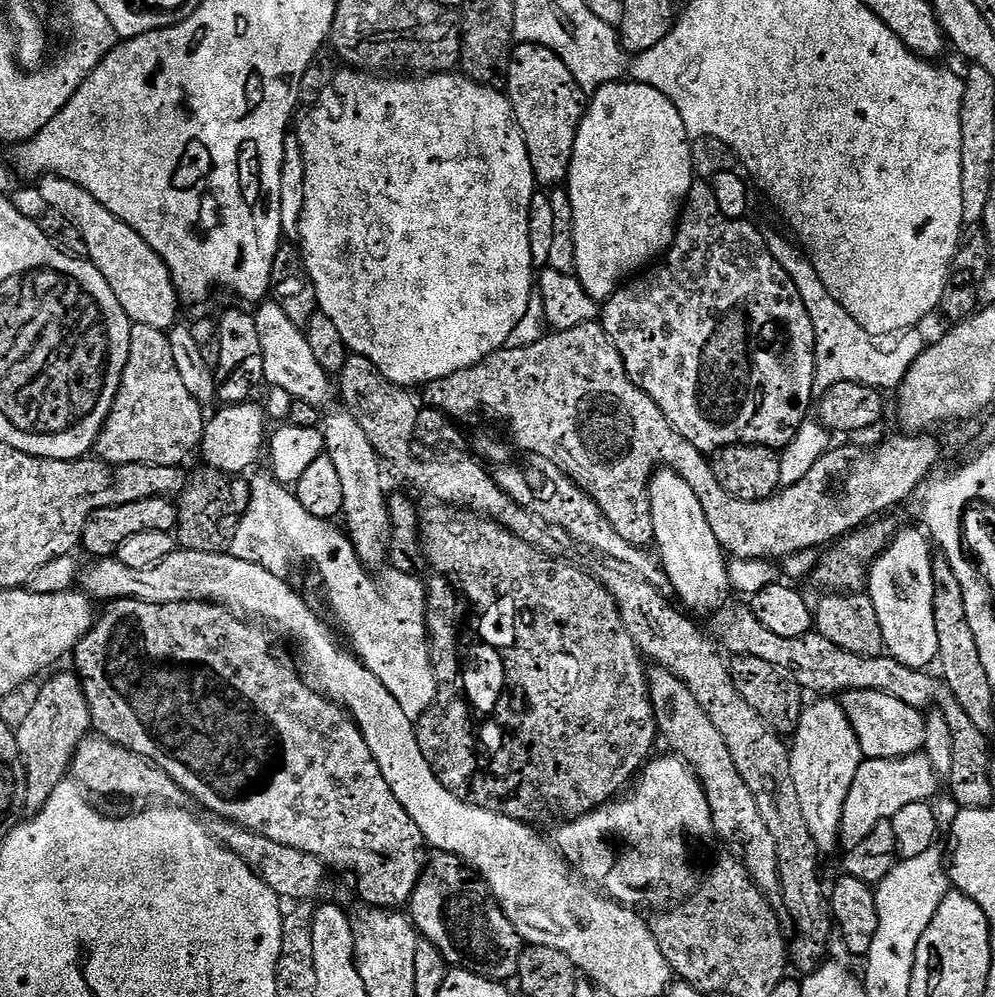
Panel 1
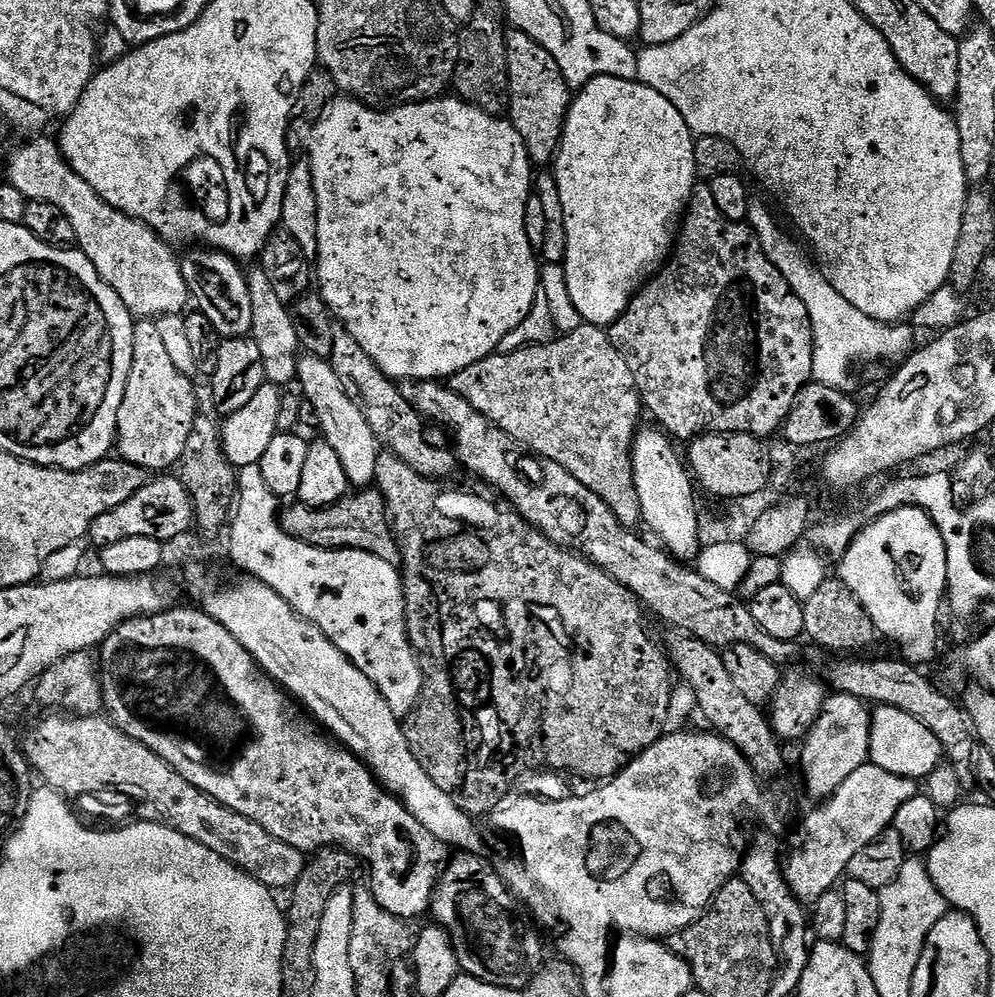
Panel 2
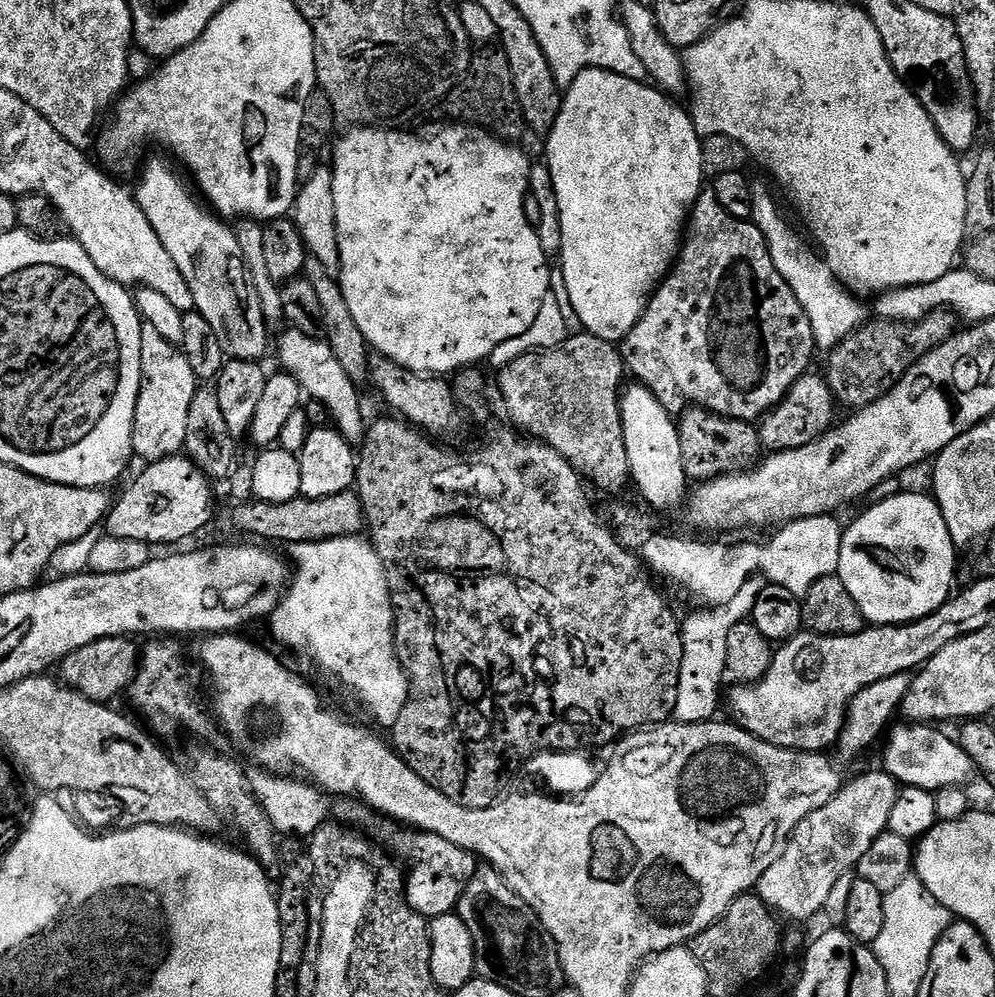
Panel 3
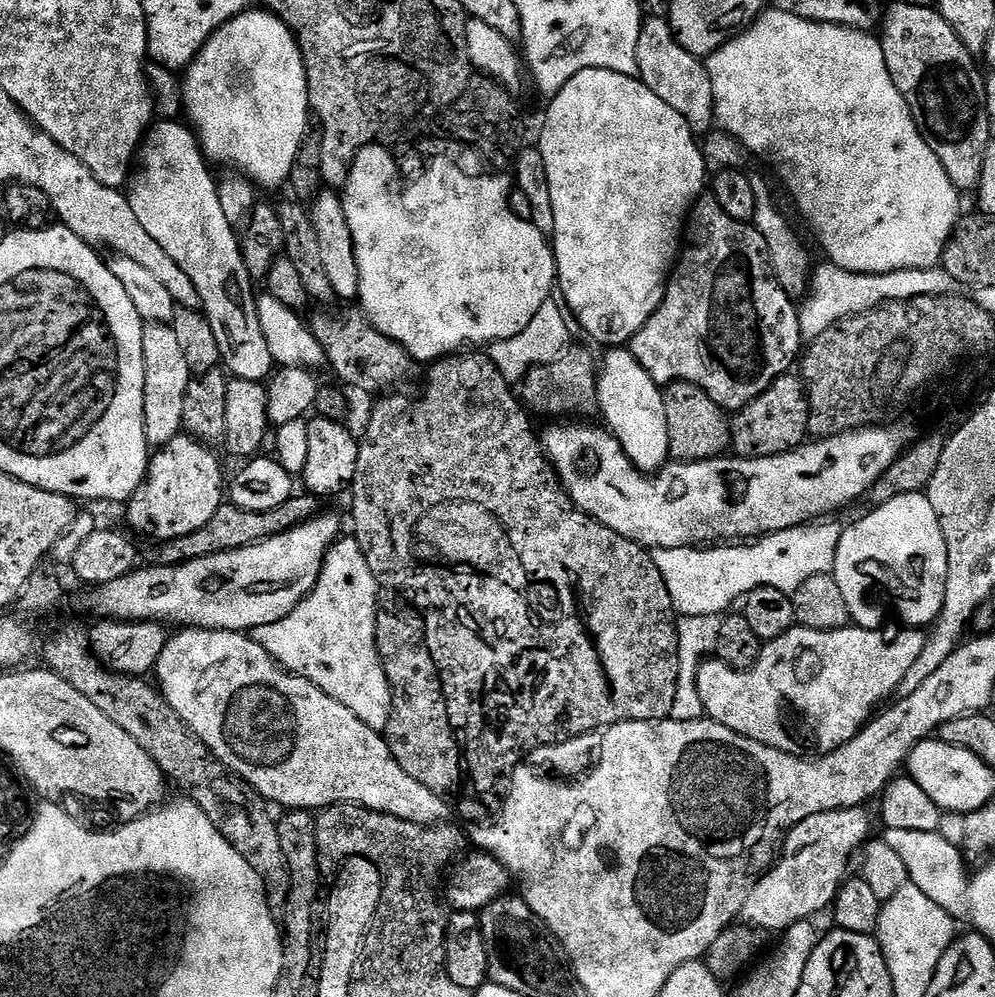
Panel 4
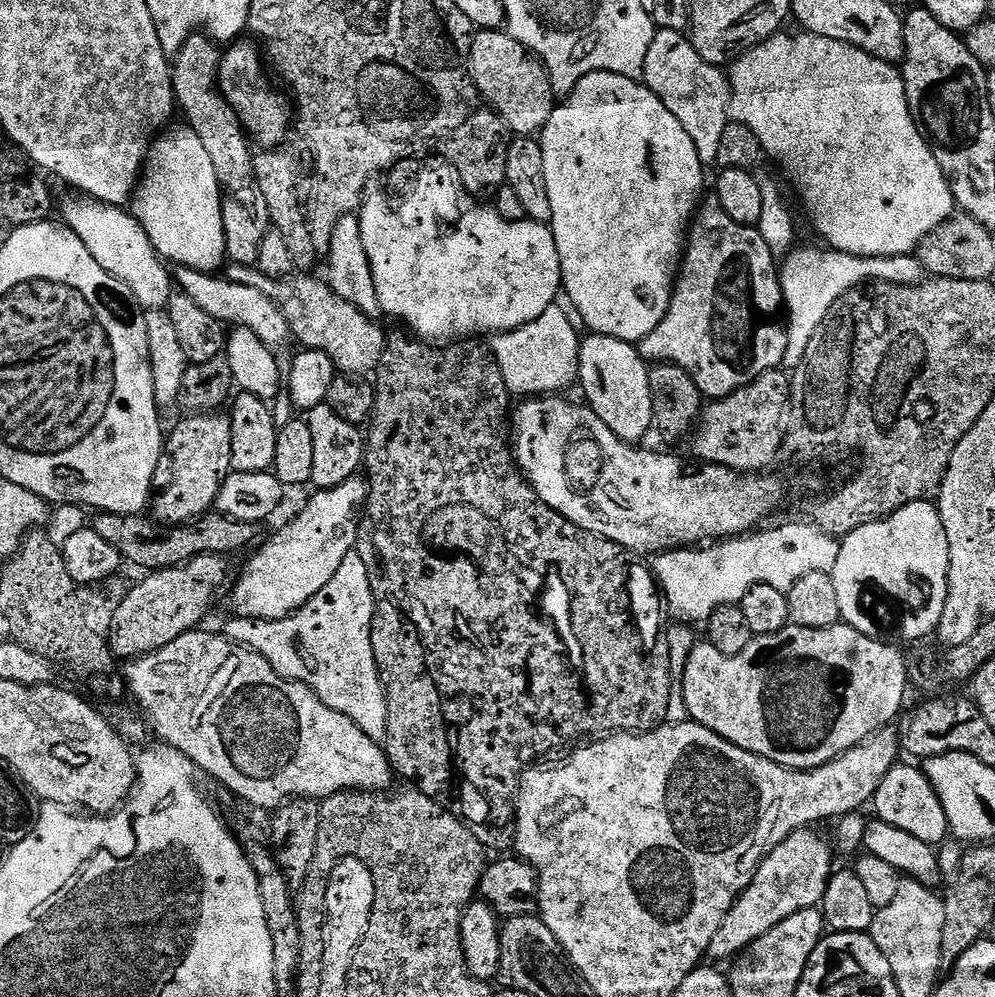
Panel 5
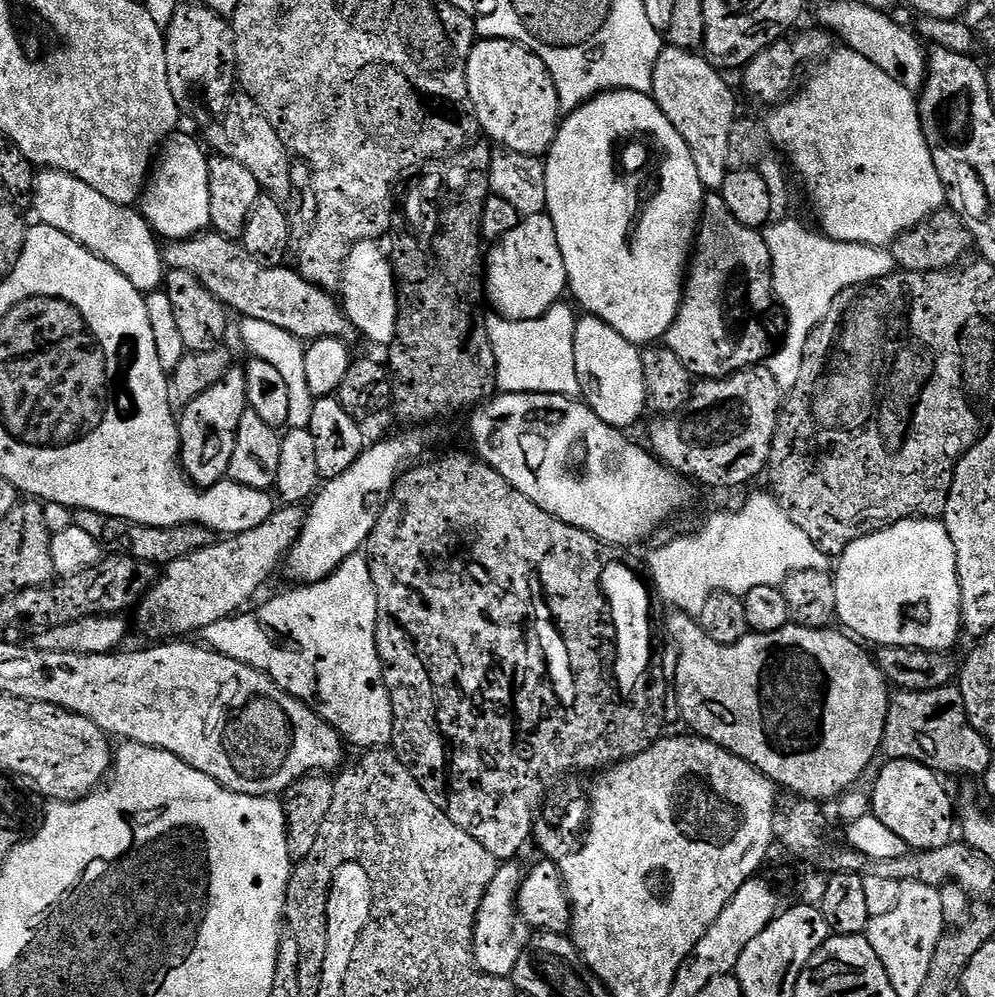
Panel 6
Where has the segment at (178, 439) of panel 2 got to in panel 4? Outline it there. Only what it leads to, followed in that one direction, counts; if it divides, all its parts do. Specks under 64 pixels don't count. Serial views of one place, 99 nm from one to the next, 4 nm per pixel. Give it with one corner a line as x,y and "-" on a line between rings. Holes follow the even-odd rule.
145,323
142,334
142,362
144,363
144,425
153,449
163,450
175,436
181,435
182,405
186,402
186,386
190,386
193,372
186,366
186,358
171,324

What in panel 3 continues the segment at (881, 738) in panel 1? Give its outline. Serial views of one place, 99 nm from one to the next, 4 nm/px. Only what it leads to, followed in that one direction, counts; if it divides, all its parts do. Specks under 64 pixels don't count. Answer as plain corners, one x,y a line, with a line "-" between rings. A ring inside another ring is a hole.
924,722
903,723
900,725
897,723
887,733
888,745
884,748
884,764
882,764
883,771
895,778
897,785
921,788
933,794
942,788
967,785
967,780
974,776
972,759
960,749
959,743
953,737
951,740
950,737
943,736
936,729
939,727
929,726

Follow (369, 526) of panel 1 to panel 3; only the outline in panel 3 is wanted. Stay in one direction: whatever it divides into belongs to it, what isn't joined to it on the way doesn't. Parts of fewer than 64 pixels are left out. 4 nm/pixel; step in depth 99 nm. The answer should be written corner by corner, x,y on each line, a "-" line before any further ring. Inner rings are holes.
288,328
280,336
280,360
283,371
295,378
300,384
300,391
305,397
322,402
328,411
328,419
336,431
356,446
363,441
366,431
366,419
360,409
360,391
357,384
342,370
334,350
330,350
328,341
315,336
307,336
298,330

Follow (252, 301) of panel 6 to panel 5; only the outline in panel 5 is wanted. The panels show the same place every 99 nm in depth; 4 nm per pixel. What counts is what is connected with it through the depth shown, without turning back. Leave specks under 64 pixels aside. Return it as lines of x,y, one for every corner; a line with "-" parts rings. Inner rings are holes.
232,264
227,269
226,276
233,284
257,288
262,290
262,294
266,294
270,299
276,301
276,305
282,310
282,314
290,326
294,340
300,343
299,347
301,349
313,348
327,354
330,362
334,362
337,373
349,378
359,377
361,375
360,352
376,352
376,354
380,354
383,353
386,347
386,332
383,332
376,325
377,321
371,316
362,314
362,310
358,310
358,306
346,302
346,298
339,296
323,279
315,280
315,275
296,274
287,280
271,280
270,277
263,276
260,269
255,266

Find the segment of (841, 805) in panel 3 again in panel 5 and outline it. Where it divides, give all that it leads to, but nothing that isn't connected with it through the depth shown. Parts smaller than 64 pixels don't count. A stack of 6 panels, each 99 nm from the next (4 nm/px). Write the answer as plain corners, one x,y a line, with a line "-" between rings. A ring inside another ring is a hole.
811,827
800,828
788,835
752,873
752,881
733,902
722,926
718,926
718,934
714,934
708,947
708,956
731,961
759,936
774,930
778,922
790,918
790,914
817,907
824,899
828,879
834,871
832,856
833,845
829,841
827,844

